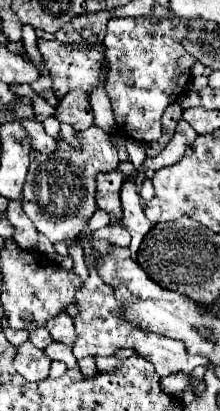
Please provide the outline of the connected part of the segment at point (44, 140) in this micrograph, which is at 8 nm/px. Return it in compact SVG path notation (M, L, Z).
M26 120L24 128L28 130L30 134L30 144L32 144L32 150L38 150L38 152L46 152L46 154L52 154L52 152L58 152L58 140L48 136L42 128L40 122L36 120Z

